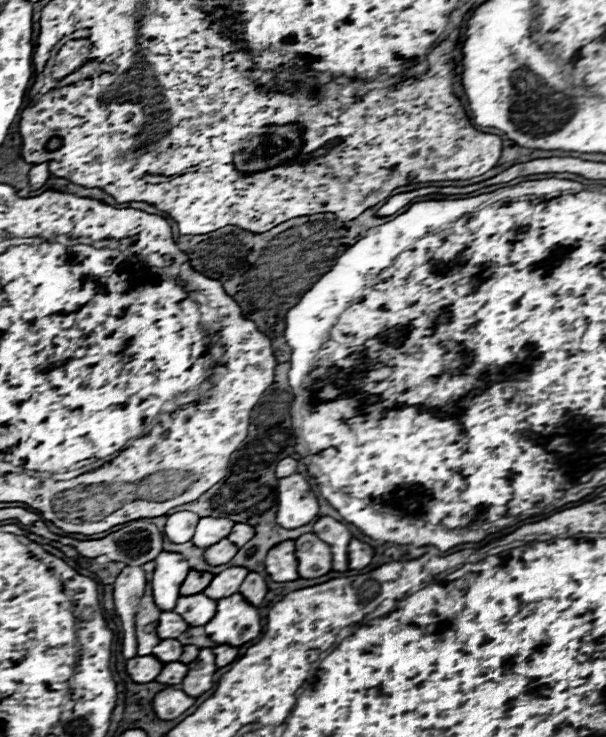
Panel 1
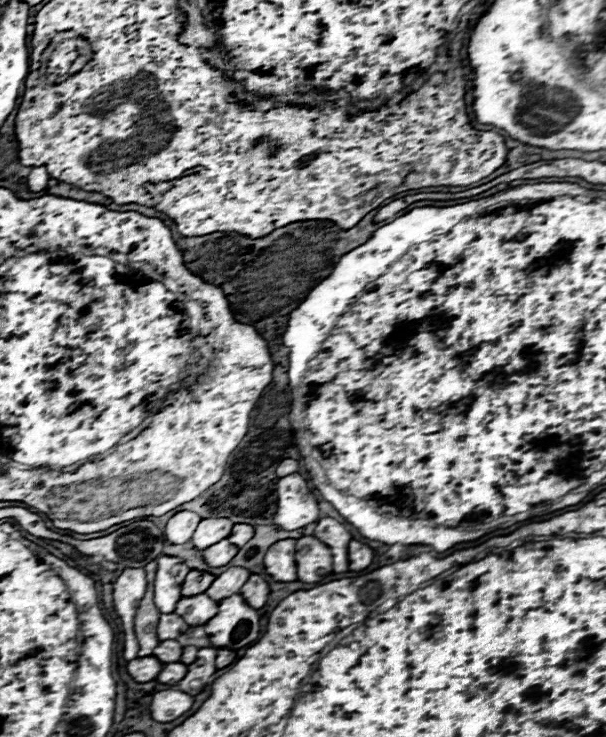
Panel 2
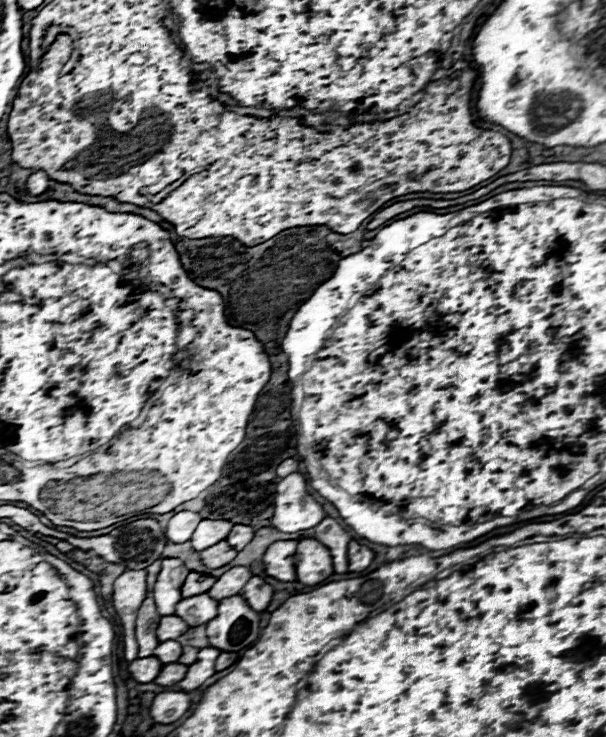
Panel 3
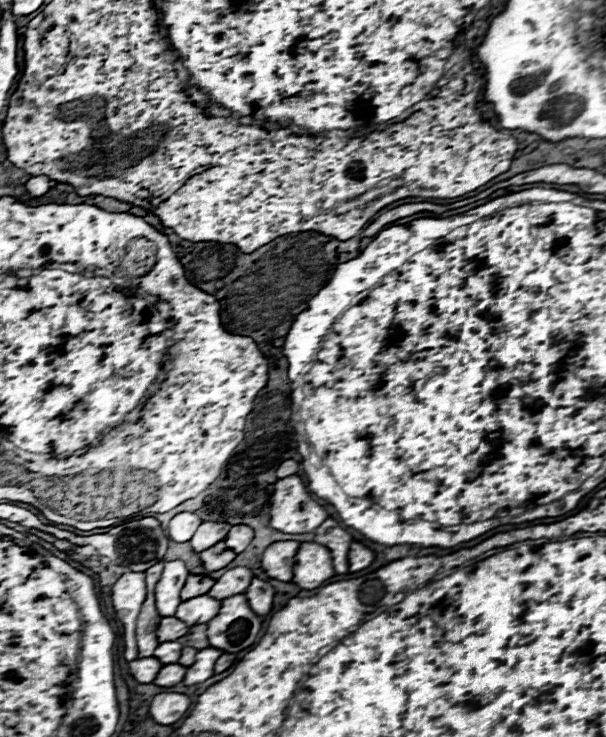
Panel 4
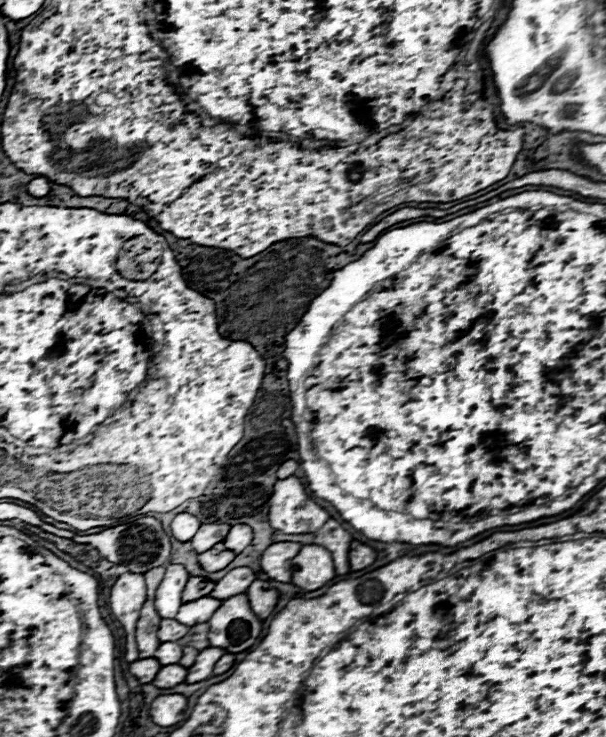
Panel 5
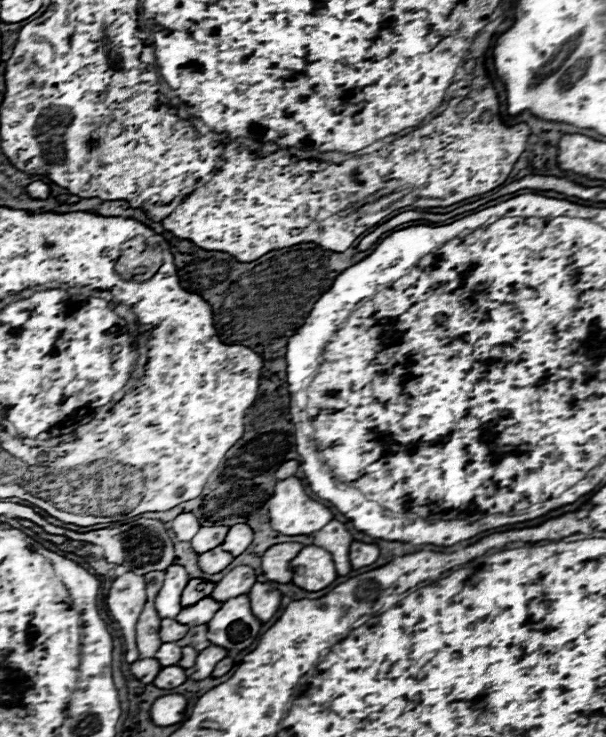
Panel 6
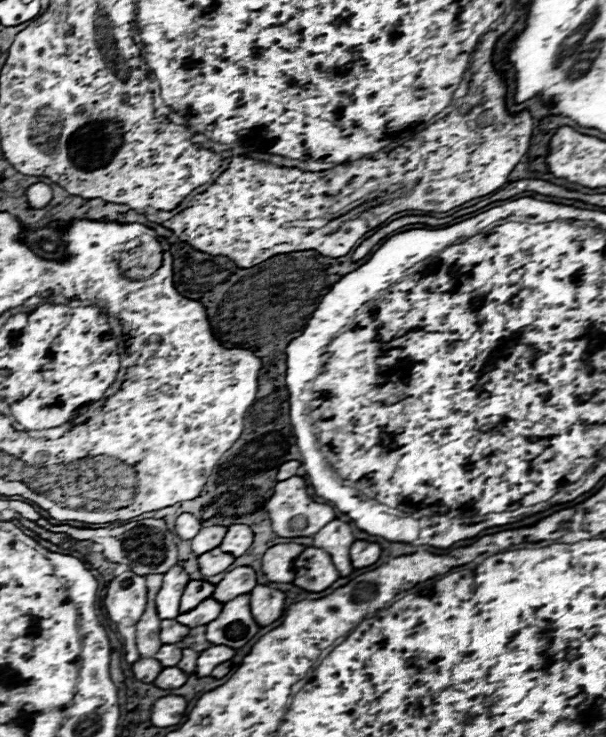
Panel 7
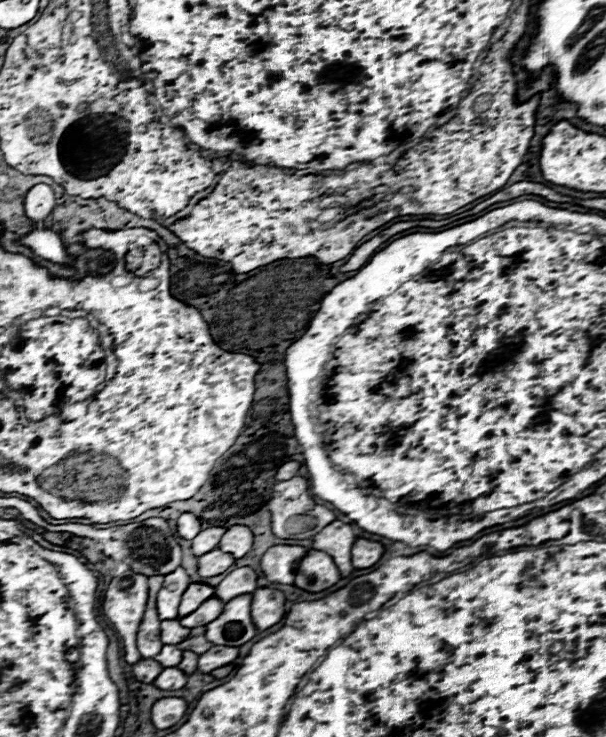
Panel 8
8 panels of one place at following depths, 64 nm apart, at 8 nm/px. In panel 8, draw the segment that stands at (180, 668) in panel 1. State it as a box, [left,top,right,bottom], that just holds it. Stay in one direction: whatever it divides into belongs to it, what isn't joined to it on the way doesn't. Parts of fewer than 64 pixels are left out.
[154,668,188,690]

